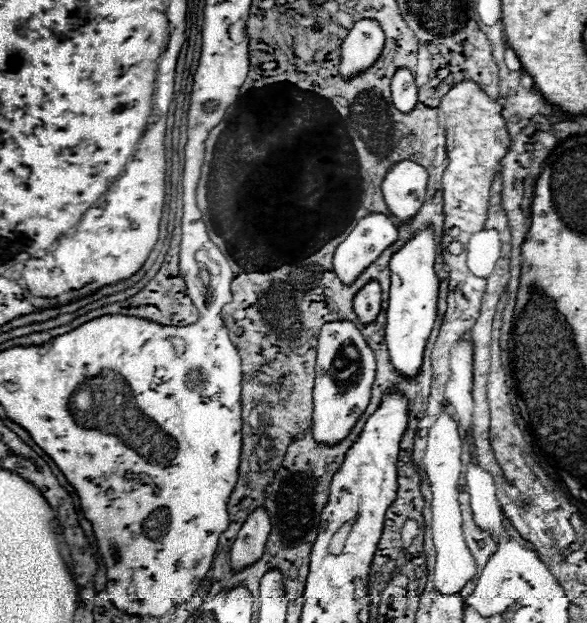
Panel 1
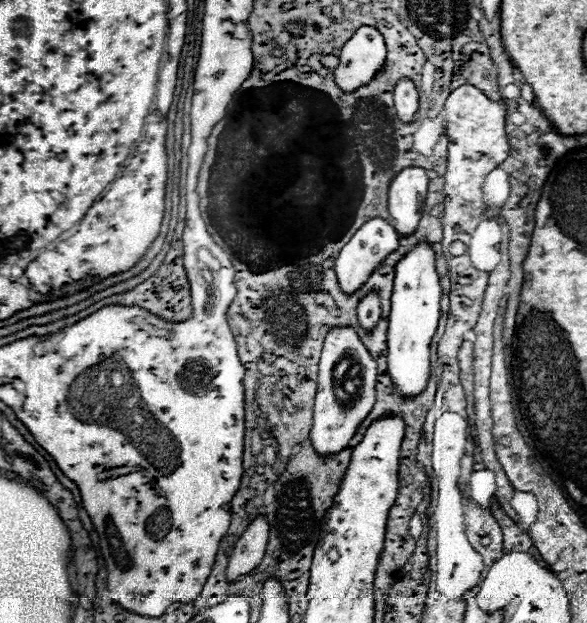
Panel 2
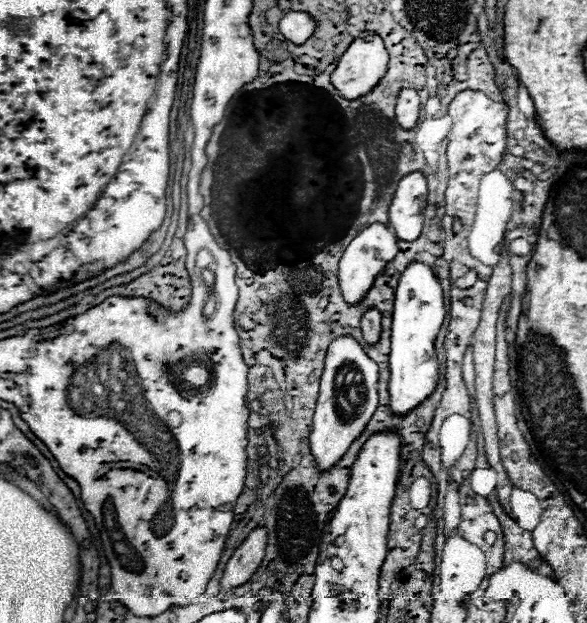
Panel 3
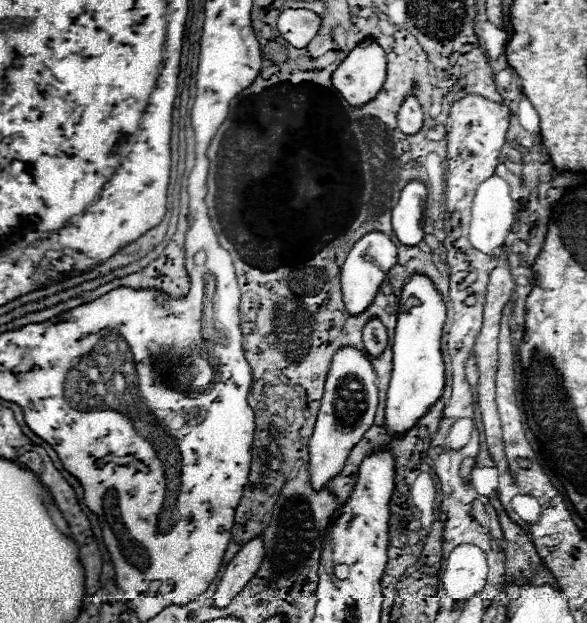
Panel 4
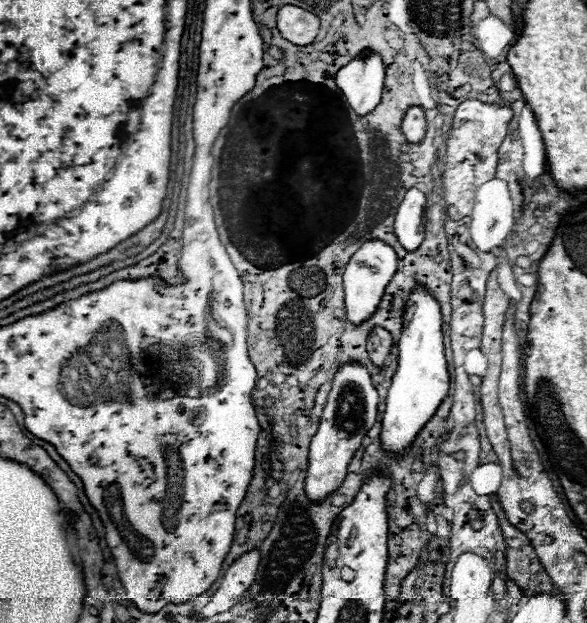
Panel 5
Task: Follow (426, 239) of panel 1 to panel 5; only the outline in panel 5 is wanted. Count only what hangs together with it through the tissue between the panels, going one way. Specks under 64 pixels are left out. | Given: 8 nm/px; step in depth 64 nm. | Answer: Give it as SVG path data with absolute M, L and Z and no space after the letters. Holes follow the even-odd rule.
M418 286L410 292L402 316L398 340L398 368L386 396L386 412L382 418L382 444L386 450L402 452L416 438L420 428L432 418L440 402L448 396L450 374L442 344L442 310L428 288Z

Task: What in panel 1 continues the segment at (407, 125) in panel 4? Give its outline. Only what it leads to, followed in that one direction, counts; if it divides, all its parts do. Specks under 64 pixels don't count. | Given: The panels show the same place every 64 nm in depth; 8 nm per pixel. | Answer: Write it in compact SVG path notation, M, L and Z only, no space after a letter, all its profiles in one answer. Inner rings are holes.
M396 68L394 76L392 76L390 90L392 90L392 102L396 104L398 110L410 112L416 106L418 86L416 86L416 80L408 68Z

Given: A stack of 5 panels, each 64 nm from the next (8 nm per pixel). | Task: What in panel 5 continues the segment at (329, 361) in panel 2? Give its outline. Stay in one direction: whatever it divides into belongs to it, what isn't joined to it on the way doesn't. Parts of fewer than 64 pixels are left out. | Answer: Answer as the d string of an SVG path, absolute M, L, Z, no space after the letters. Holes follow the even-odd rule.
M360 362L344 364L336 370L330 394L326 398L318 432L310 442L310 456L308 456L308 476L306 476L306 494L310 500L322 500L334 488L344 482L348 472L348 464L358 450L364 434L376 422L376 408L378 408L378 392L372 382L372 374Z

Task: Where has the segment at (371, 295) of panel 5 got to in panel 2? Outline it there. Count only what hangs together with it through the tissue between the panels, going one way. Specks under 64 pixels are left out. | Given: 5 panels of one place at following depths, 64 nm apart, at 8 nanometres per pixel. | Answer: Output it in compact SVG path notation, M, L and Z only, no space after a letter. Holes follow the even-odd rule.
M372 218L368 222L364 222L352 236L352 240L348 240L348 244L340 250L338 258L336 258L336 264L334 264L334 272L338 276L338 282L340 282L340 288L350 294L354 292L356 288L360 288L368 276L372 274L372 270L392 252L398 248L398 232L394 230L394 226L384 220L384 218Z

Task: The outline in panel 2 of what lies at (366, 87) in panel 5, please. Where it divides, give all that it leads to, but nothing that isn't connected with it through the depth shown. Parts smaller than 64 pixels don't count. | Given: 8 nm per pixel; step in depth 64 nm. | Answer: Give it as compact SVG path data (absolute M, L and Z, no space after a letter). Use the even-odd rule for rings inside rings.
M360 26L344 44L334 78L342 90L356 90L382 68L384 58L384 36L372 26Z

